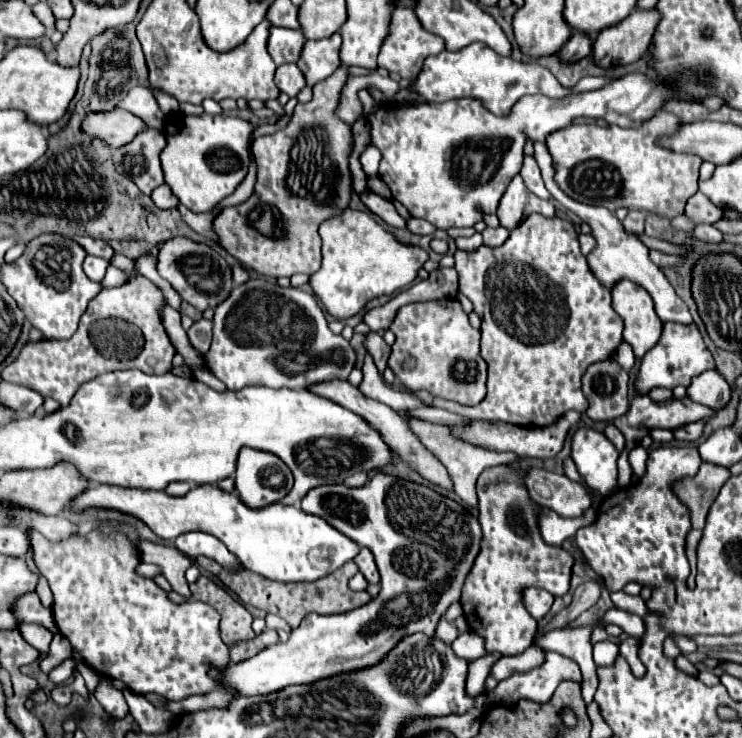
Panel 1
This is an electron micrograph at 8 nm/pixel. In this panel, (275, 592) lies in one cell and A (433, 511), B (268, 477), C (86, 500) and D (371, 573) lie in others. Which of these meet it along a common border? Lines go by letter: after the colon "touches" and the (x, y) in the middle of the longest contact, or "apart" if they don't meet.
A: touches (331, 613)
B: apart
C: touches (292, 582)
D: touches (356, 565)

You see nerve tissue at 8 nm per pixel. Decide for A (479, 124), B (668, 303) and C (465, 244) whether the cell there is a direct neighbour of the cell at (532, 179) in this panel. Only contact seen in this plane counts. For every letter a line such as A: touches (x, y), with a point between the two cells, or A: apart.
A: touches (521, 165)
B: touches (541, 176)
C: apart

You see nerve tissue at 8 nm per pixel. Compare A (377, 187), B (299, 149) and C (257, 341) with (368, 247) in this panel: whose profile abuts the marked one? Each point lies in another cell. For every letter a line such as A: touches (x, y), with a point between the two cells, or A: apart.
A: apart
B: touches (320, 238)
C: touches (317, 299)

